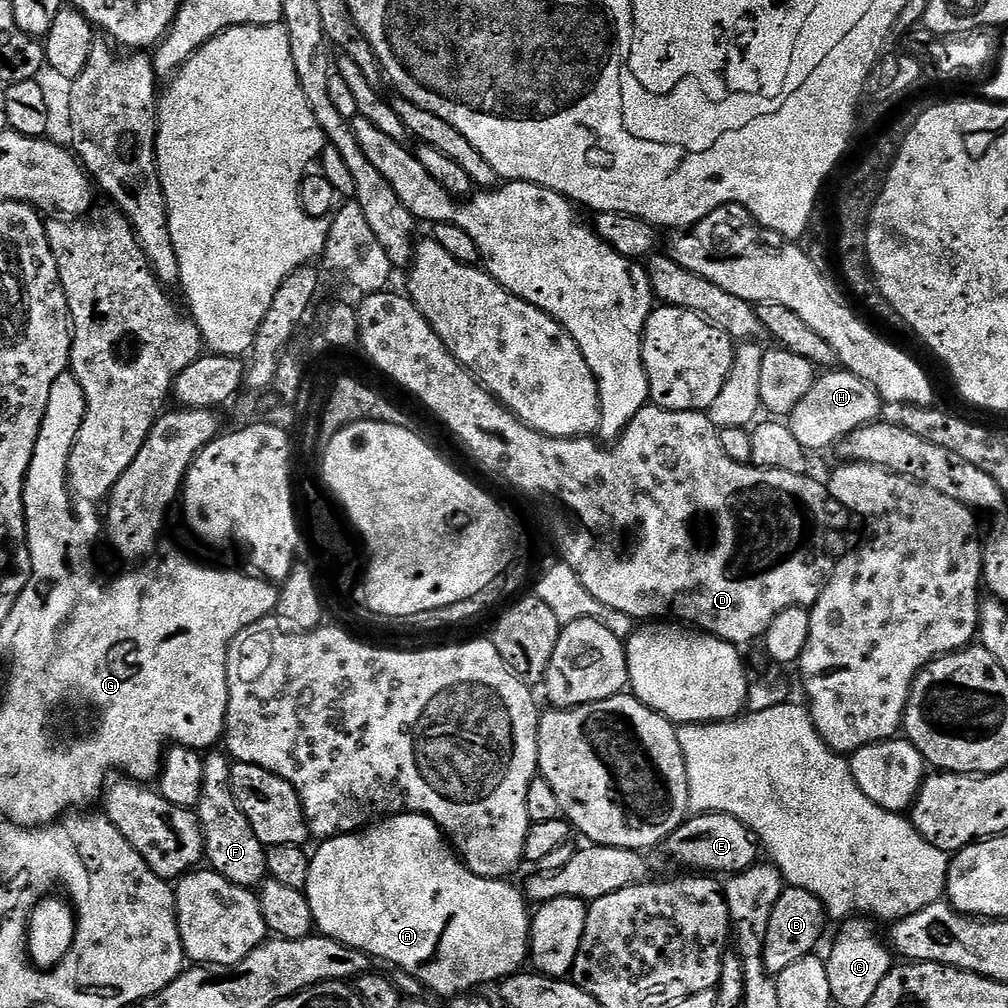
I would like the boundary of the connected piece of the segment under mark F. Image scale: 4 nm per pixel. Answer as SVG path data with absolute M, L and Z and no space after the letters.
M209 753L203 764L202 798L196 807L197 820L204 831L204 853L209 867L240 888L259 887L267 877L267 847L261 842L246 814L242 813L232 790L231 761L225 754Z

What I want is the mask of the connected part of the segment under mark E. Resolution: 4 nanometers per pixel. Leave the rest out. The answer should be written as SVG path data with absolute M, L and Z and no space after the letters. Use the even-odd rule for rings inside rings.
M725 812L692 814L674 830L662 845L680 864L700 874L735 874L754 866L761 859L762 845L746 822L738 822Z

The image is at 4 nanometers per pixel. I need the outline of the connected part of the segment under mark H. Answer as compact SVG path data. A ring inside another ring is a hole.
M828 370L812 383L806 398L798 402L786 423L790 430L794 430L794 438L802 442L804 451L815 454L823 448L835 449L851 432L877 423L881 416L882 401L870 382L847 370Z

